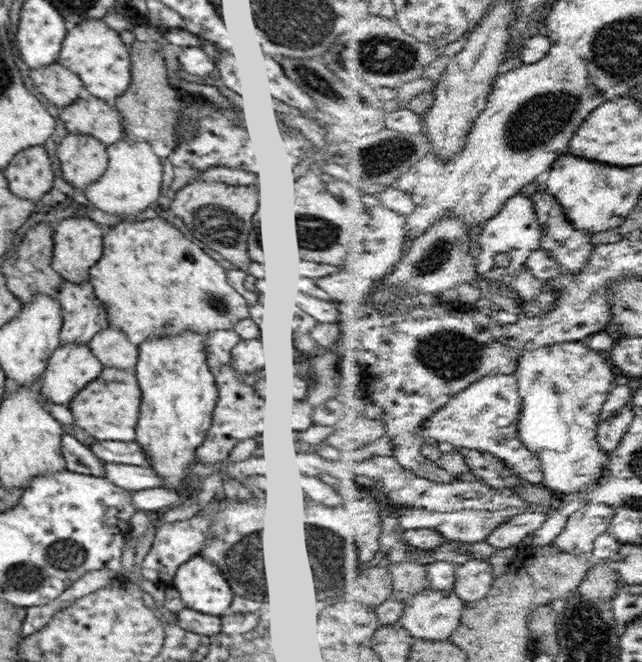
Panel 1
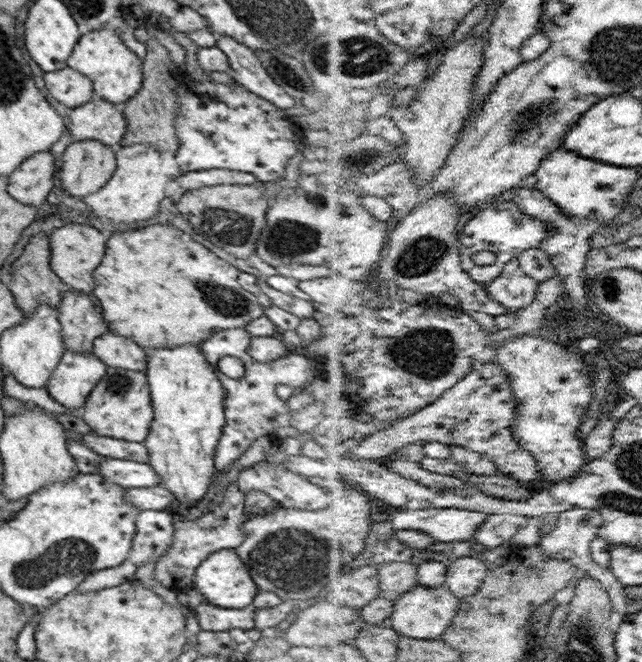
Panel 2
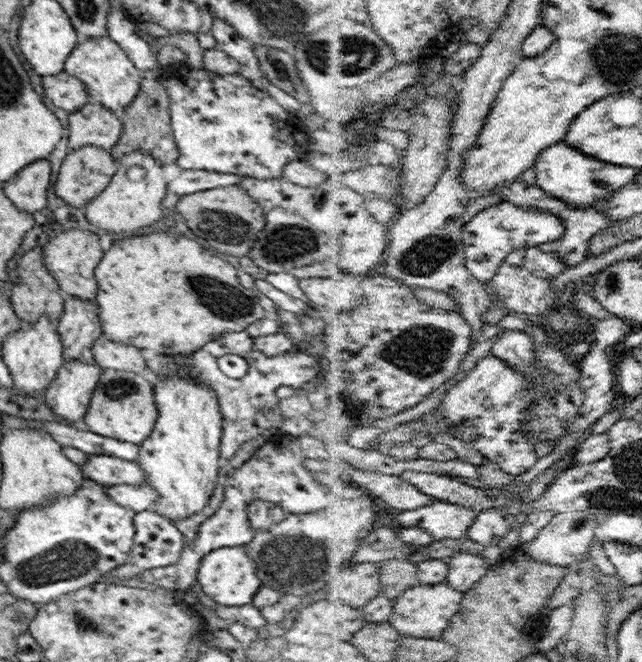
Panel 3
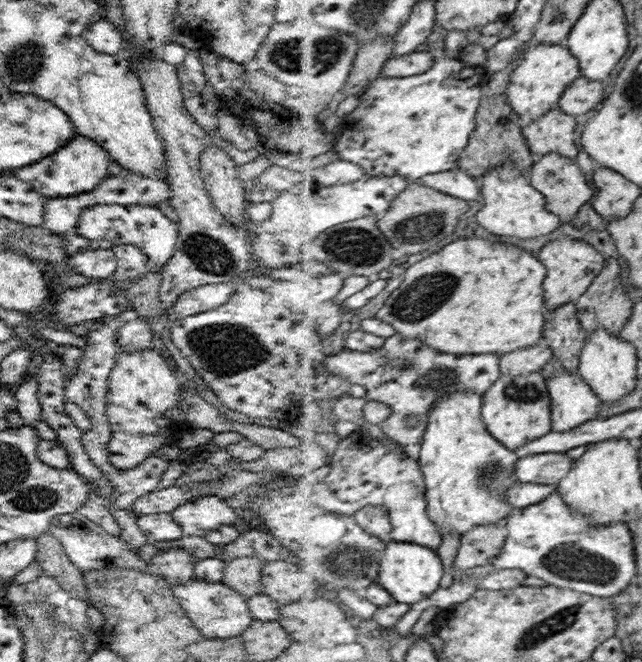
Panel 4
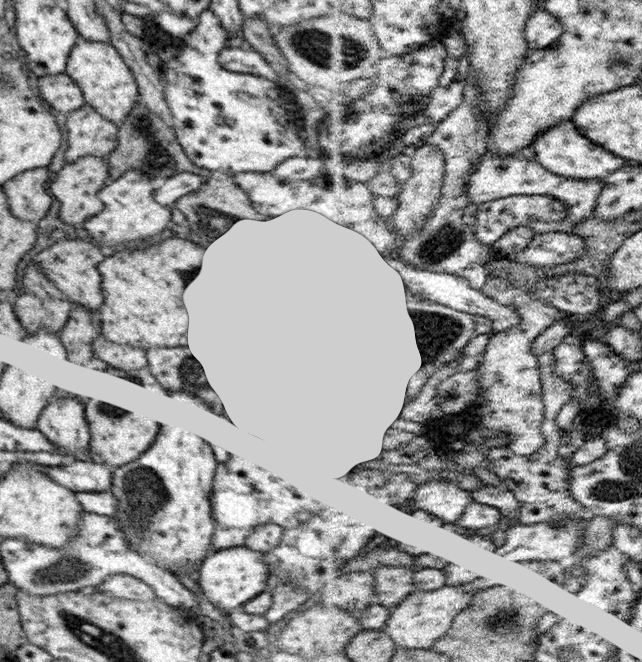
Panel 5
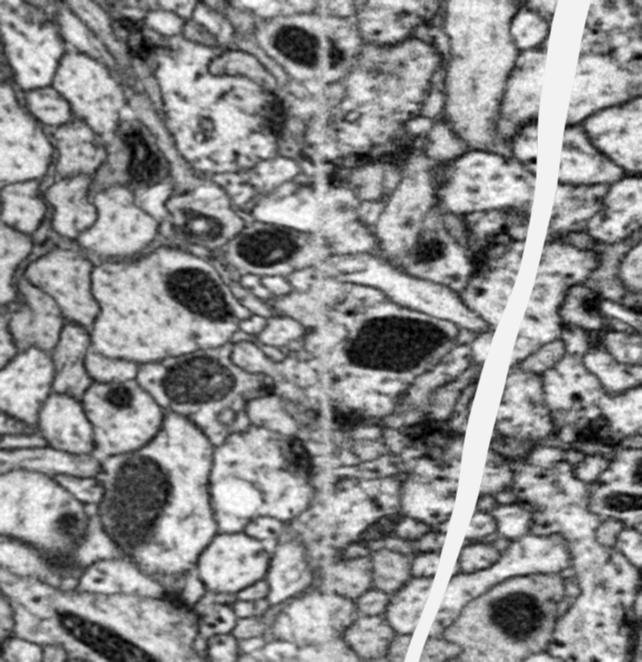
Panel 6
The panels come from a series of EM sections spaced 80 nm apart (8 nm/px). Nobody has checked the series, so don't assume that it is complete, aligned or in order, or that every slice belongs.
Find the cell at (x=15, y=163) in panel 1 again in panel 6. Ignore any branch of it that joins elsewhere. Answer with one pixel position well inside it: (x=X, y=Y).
(x=22, y=211)

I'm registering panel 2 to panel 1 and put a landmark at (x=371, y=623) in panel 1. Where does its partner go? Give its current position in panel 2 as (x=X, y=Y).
(x=357, y=624)

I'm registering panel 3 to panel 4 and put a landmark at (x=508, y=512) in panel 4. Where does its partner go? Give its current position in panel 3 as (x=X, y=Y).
(x=133, y=512)

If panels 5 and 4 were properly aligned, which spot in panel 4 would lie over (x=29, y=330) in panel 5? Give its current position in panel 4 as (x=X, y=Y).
(x=616, y=339)

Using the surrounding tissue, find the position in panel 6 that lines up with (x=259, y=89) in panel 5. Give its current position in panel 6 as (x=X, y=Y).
(x=246, y=91)

